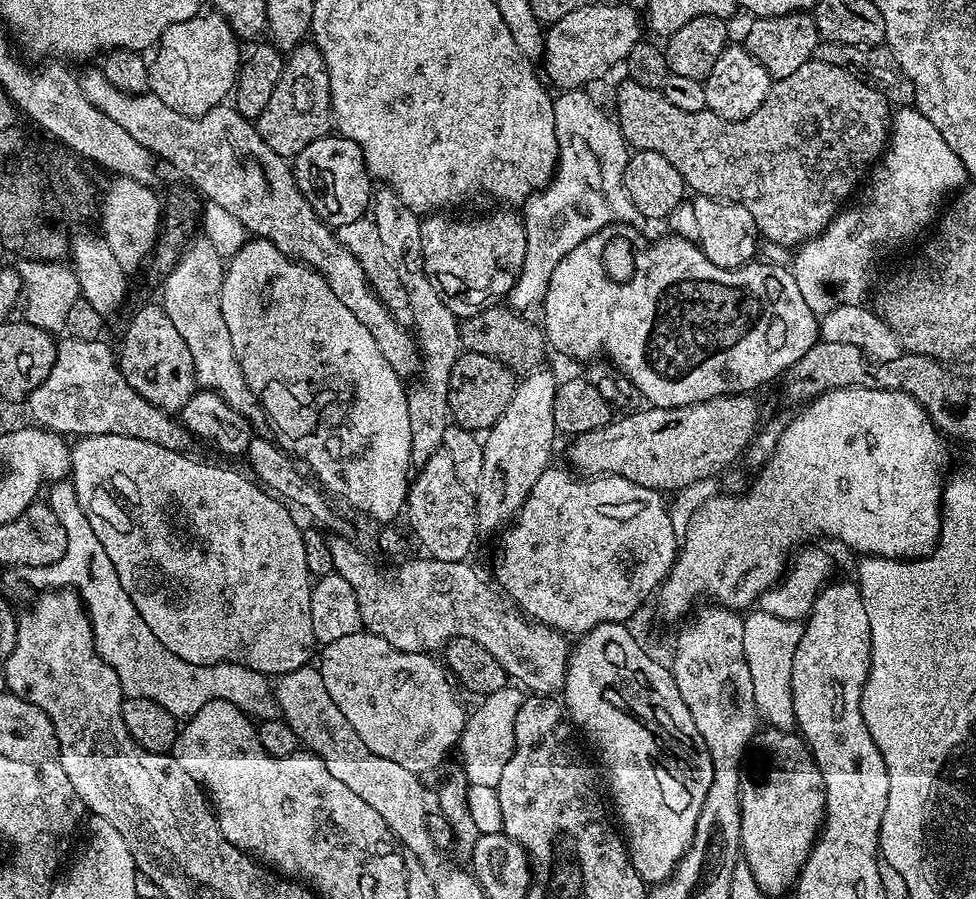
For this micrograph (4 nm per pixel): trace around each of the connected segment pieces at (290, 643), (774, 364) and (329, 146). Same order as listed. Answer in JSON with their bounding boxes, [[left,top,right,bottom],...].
[[70,434,318,678],[542,222,820,408],[294,134,374,229]]

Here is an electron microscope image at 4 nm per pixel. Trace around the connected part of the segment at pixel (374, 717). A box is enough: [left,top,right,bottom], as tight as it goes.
[318,630,466,774]

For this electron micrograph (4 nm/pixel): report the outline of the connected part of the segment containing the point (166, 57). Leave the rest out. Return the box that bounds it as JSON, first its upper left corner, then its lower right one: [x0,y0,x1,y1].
[148,12,242,117]

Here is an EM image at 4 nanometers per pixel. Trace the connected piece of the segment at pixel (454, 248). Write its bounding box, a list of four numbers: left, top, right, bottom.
[422,206,526,316]

